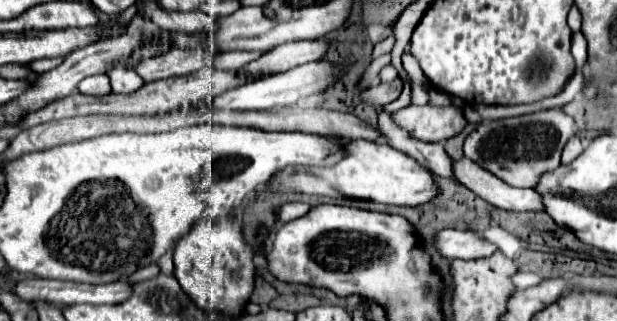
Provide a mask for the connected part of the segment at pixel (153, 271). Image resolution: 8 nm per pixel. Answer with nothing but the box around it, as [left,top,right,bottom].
[125,263,161,283]

